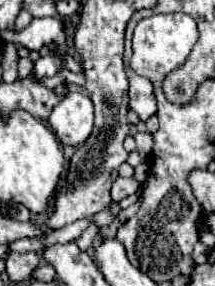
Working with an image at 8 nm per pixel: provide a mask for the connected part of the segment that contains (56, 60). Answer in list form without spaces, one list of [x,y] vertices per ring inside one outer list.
[[[56,49],[52,55],[40,57],[40,59],[34,63],[32,75],[34,75],[36,79],[40,79],[40,77],[54,77],[62,67],[64,67],[64,53],[62,53],[60,49]]]

